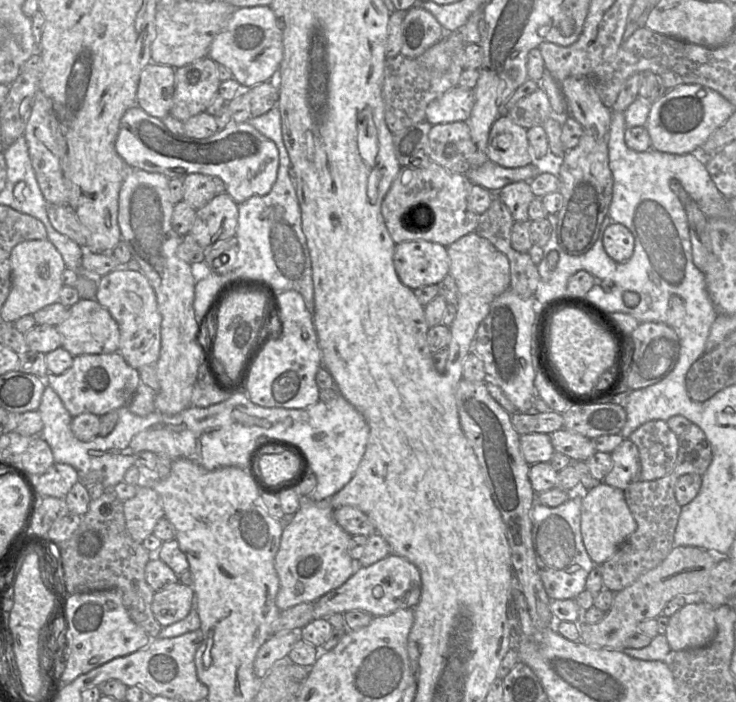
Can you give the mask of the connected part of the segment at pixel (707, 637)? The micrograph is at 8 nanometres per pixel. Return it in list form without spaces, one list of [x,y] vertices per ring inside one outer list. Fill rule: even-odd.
[[[688,601],[669,617],[665,636],[670,649],[680,651],[701,648],[716,636],[714,608],[703,601]]]

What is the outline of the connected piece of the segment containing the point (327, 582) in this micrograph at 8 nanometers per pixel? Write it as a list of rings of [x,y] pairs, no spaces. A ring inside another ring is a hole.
[[[309,497],[301,498],[301,506],[293,516],[284,516],[284,529],[279,550],[275,556],[275,569],[279,577],[280,587],[276,597],[276,605],[280,611],[287,610],[301,603],[315,603],[328,592],[343,585],[356,571],[359,561],[354,561],[349,554],[352,536],[335,520],[335,509],[329,500],[315,502]]]

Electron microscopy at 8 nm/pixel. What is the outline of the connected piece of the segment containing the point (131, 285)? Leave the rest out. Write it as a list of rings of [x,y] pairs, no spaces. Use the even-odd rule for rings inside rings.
[[[116,269],[98,278],[95,300],[109,311],[118,324],[118,352],[124,360],[135,369],[148,364],[155,365],[160,355],[162,316],[155,292],[143,271]]]

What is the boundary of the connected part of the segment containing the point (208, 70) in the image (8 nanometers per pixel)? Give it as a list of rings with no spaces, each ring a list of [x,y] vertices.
[[[210,58],[199,59],[175,69],[175,89],[170,115],[184,122],[205,112],[218,95],[218,64]]]

